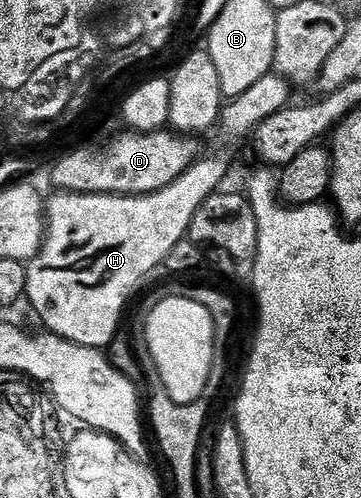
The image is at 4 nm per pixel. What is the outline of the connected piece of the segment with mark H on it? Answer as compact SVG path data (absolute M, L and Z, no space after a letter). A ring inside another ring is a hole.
M235 133L214 134L215 142L211 145L211 150L204 157L199 157L195 162L188 164L173 183L166 185L164 189L158 189L155 193L142 193L140 197L120 197L114 193L68 193L66 191L52 192L52 197L45 201L45 232L42 236L39 252L26 262L25 265L25 301L35 308L35 313L48 325L50 332L57 337L64 337L67 341L72 341L78 345L84 345L90 349L106 350L106 345L115 337L115 332L119 329L119 320L123 317L123 308L127 305L127 300L131 297L131 292L154 271L155 268L162 266L172 251L173 247L181 244L188 236L190 221L195 212L207 201L207 198L216 192L219 184L227 177L227 172L231 169L231 149L230 145L235 145L240 138Z

